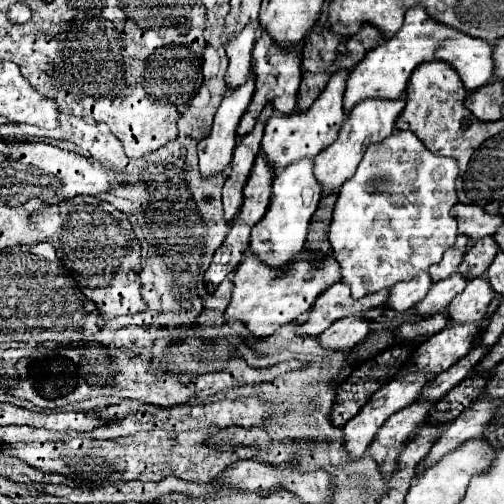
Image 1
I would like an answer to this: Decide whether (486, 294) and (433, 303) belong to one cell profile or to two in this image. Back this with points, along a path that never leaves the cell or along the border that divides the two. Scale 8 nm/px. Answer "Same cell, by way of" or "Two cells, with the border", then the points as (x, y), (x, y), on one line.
Two cells, with the border (447, 311), (449, 304), (452, 304), (452, 301), (461, 292), (465, 291), (468, 280)

